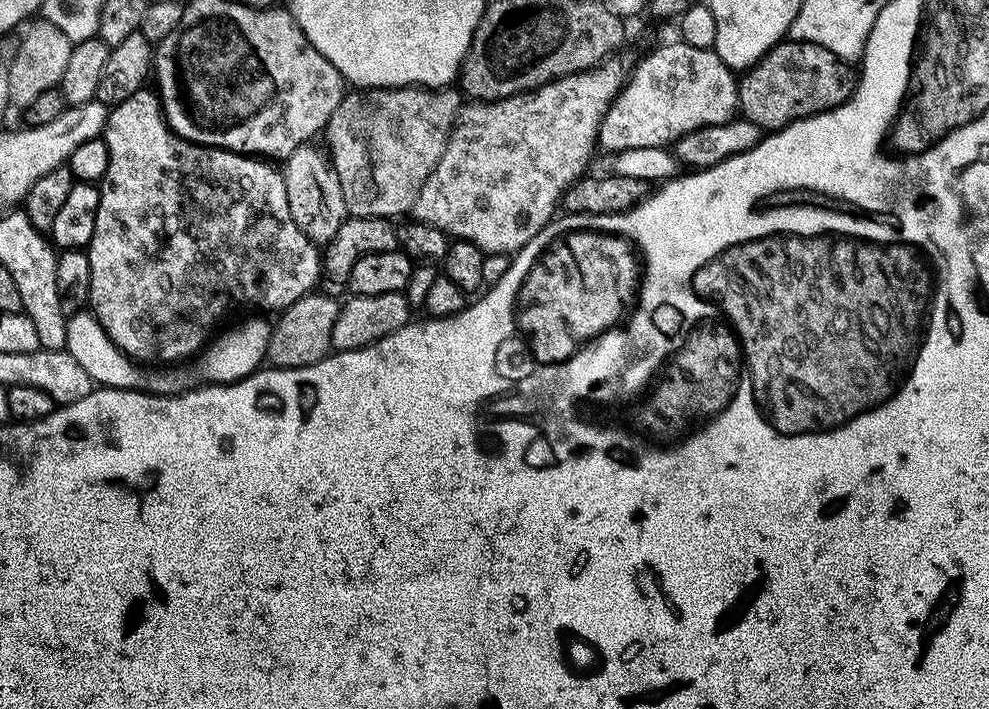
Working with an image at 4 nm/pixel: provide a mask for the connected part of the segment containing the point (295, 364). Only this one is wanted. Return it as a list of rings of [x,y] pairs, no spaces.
[[[323,290],[307,292],[275,317],[268,343],[267,363],[274,368],[305,368],[314,366],[333,351],[334,322],[338,322],[342,304],[337,297]]]

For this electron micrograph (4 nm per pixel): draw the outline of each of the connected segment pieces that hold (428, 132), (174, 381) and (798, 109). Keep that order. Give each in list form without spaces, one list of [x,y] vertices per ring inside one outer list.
[[[419,86],[370,88],[345,94],[322,136],[328,139],[326,152],[333,170],[338,174],[338,182],[342,182],[342,194],[349,213],[354,216],[403,217],[418,198],[418,192],[422,190],[426,178],[430,178],[434,166],[438,166],[438,158],[442,158],[446,150],[461,107],[461,93],[452,86],[437,89]]]
[[[81,310],[68,317],[66,351],[90,374],[93,385],[106,388],[143,390],[157,396],[171,396],[185,391],[184,376],[180,370],[149,370],[131,360],[102,330],[100,320],[91,311]]]
[[[788,38],[775,44],[739,77],[738,112],[761,130],[779,132],[794,122],[828,112],[851,100],[857,79],[857,69],[849,61],[838,58],[838,54],[830,54],[826,46]]]

